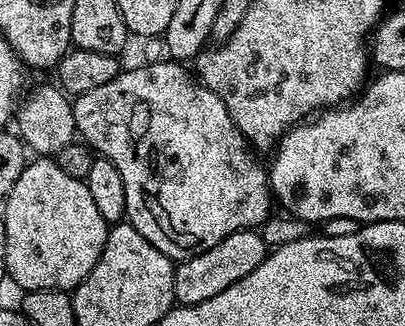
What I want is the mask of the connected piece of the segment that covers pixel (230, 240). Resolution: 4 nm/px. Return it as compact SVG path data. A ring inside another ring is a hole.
M243 230L236 234L228 234L212 250L204 250L192 258L181 261L174 270L174 299L179 305L199 304L208 302L215 294L220 294L220 290L228 290L232 282L240 282L244 274L252 274L256 266L268 251L268 245L262 241L261 231Z

